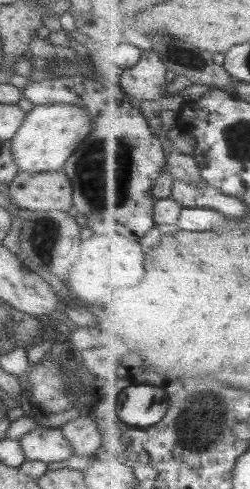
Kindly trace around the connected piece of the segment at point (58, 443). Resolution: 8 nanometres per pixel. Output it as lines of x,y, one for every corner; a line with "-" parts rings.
41,426
24,434
18,442
26,460
38,460
44,463
68,462
74,455
70,443
62,437
60,427

